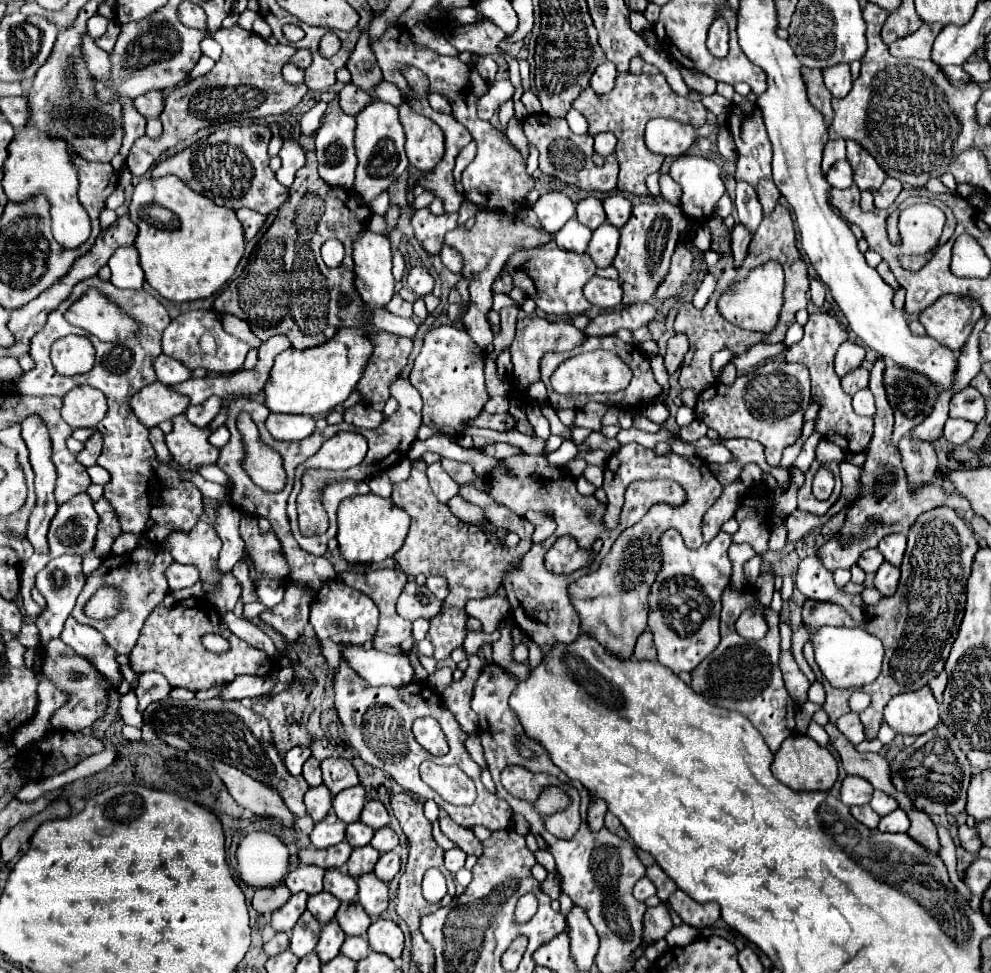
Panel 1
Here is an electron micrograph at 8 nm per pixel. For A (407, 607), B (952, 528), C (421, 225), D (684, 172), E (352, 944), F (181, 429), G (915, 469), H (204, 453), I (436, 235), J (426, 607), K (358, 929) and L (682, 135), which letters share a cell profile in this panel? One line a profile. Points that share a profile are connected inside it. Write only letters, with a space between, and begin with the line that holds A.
A J
B
C I
D
E
F H
G
K
L

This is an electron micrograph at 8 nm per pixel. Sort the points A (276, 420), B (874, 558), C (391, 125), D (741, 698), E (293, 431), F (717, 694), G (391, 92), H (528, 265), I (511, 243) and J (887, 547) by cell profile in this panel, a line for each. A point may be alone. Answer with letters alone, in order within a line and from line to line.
A E
B
C
D F
G
H
I
J

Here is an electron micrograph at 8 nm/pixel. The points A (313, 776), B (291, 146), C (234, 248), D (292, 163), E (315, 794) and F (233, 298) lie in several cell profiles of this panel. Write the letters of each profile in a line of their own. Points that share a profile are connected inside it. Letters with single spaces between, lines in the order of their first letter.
A
B D
C
E
F

